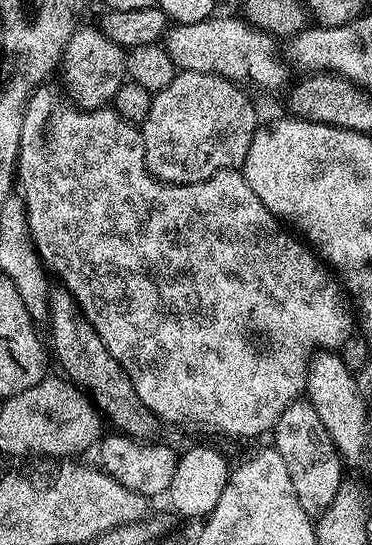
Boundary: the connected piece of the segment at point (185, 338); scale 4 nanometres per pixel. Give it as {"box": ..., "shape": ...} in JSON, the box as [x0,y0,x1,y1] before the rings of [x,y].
{"box":[16,85,352,435],"shape":[[[42,85],[27,99],[16,174],[20,194],[27,205],[30,236],[42,263],[52,271],[62,273],[65,290],[74,296],[86,320],[104,341],[108,353],[112,353],[112,357],[116,357],[118,364],[125,369],[140,401],[159,420],[203,423],[228,435],[262,435],[265,431],[267,434],[288,404],[305,392],[306,374],[316,348],[341,348],[343,341],[352,334],[350,315],[346,312],[348,299],[335,272],[328,269],[327,264],[305,242],[297,243],[289,235],[291,232],[284,226],[283,220],[272,214],[264,201],[252,193],[252,185],[248,185],[241,170],[221,171],[199,183],[163,183],[155,179],[146,167],[142,132],[135,124],[121,119],[113,109],[83,111],[67,102],[61,94],[58,95],[53,95],[46,85]]]}

